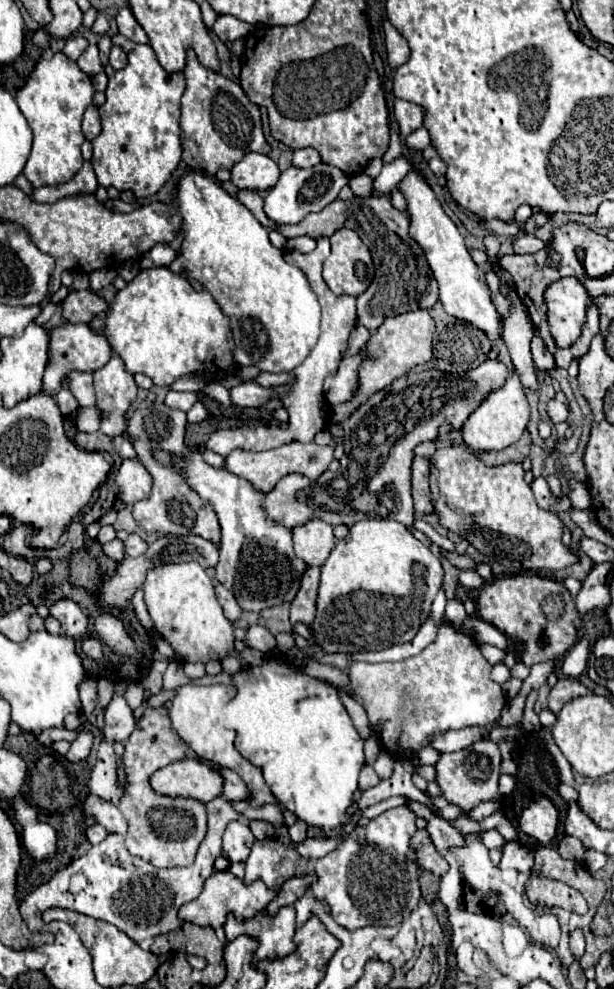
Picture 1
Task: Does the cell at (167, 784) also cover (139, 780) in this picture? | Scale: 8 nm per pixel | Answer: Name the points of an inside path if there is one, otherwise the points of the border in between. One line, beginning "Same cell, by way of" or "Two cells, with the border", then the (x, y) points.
Two cells, with the border (169, 765), (166, 768), (161, 768), (151, 776), (151, 786), (159, 794), (170, 797), (183, 797)

